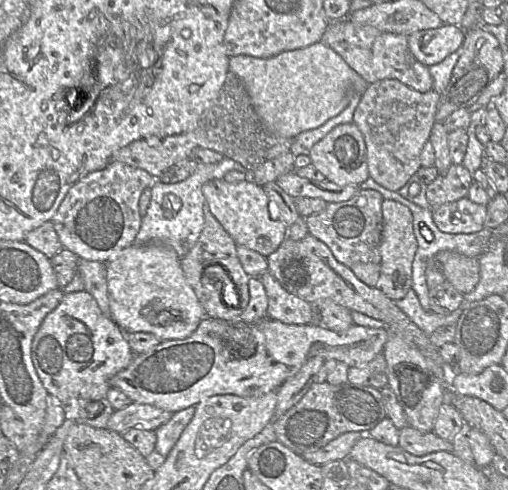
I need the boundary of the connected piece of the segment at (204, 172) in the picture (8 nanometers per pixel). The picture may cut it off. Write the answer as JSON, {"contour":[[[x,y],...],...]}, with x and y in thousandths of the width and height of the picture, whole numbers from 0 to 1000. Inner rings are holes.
{"contour":[[[443,318],[429,333],[390,335],[382,353],[362,369],[325,376],[315,367],[303,367],[295,382],[297,410],[287,437],[280,441],[278,463],[264,498],[315,496],[339,506],[354,527],[364,524],[390,496],[402,465],[402,418],[406,408],[398,390],[400,378],[415,367],[439,365],[445,353],[455,347],[478,353],[482,367],[496,367],[496,349],[486,347],[472,333]],[[333,396],[348,400],[358,412],[358,420],[348,433],[321,424],[323,404],[331,402]]]}

